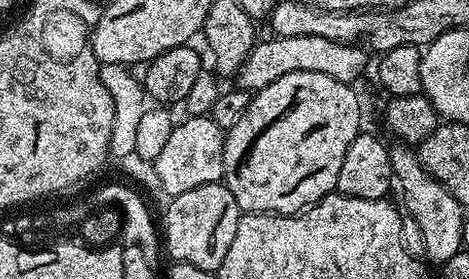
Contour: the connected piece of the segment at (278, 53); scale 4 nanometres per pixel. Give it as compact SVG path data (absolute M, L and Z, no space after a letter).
M267 36L264 42L263 39L256 41L233 82L240 90L254 92L269 88L273 80L281 80L281 76L289 76L289 72L325 72L325 76L333 76L333 80L355 84L367 66L367 58L368 51L363 47L337 44L325 40L325 36Z

